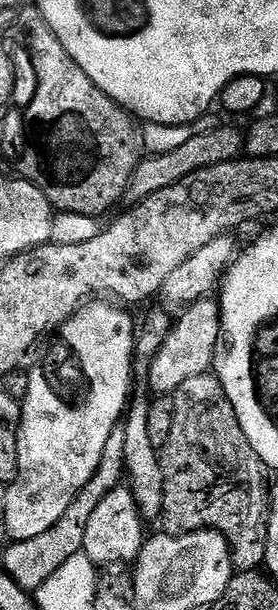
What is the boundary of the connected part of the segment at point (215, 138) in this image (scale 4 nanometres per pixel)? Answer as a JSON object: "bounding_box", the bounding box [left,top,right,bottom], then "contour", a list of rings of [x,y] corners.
{"bounding_box":[126,125,246,204],"contour":[[[221,125],[212,132],[201,133],[193,137],[186,145],[161,155],[149,154],[140,160],[136,172],[128,183],[126,199],[129,204],[140,203],[146,197],[158,193],[158,189],[166,189],[166,185],[174,185],[182,181],[182,177],[190,177],[190,173],[198,173],[198,169],[206,169],[210,165],[222,165],[231,159],[241,158],[246,147],[246,139],[236,127]]]}

